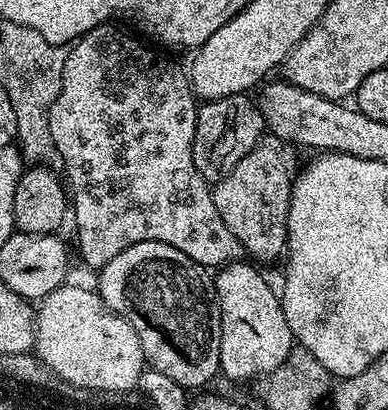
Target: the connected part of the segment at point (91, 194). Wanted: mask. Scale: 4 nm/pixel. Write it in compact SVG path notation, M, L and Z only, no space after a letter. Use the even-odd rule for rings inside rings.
M104 24L94 26L67 50L67 59L61 80L61 92L49 112L49 136L53 136L53 144L59 153L62 173L65 175L66 185L69 187L69 198L73 203L73 222L75 218L75 238L79 241L79 254L87 266L102 268L113 260L125 248L142 242L160 242L169 244L185 256L189 256L198 266L218 268L226 266L229 262L240 261L244 257L243 245L229 232L225 220L217 212L217 204L212 187L204 180L193 164L193 144L197 99L191 89L191 80L186 69L183 70L175 62L154 54L147 46L138 42L138 37L130 38L119 30L114 30L114 25Z

